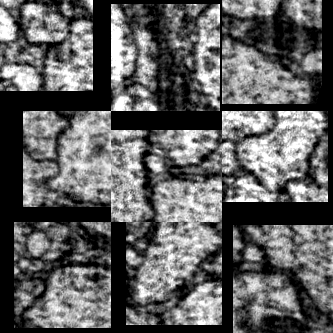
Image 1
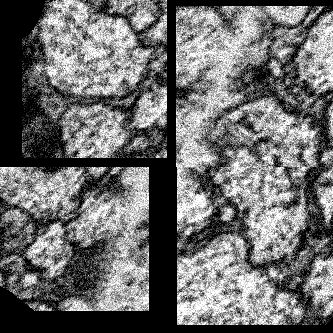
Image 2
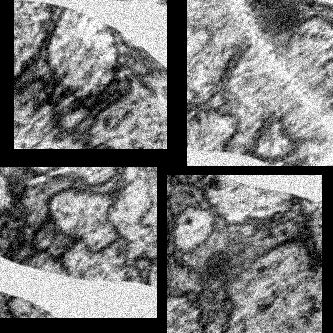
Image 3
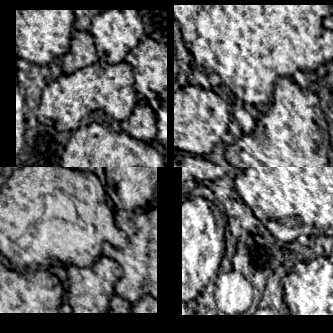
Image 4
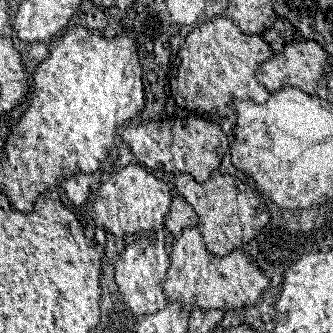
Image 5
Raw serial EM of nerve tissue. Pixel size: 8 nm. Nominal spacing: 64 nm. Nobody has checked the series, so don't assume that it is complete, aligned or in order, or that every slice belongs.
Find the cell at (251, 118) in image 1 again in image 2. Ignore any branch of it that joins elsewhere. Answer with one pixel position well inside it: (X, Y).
(95, 138)

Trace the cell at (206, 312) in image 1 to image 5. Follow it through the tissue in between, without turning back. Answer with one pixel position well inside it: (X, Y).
(132, 200)

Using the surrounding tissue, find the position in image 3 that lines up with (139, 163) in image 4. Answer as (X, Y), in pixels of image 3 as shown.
(237, 132)

